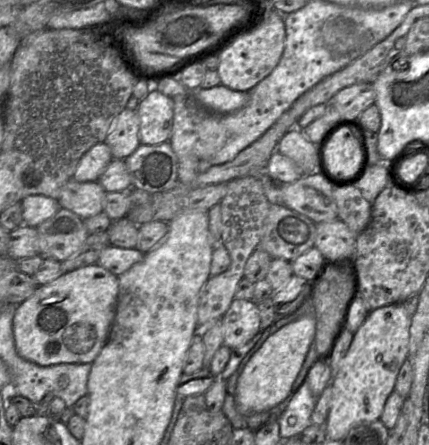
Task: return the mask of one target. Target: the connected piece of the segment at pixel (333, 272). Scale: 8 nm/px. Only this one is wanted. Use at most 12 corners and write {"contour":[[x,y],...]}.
{"contour":[[352,260],[327,267],[310,298],[315,339],[291,395],[336,345],[355,297]]}

